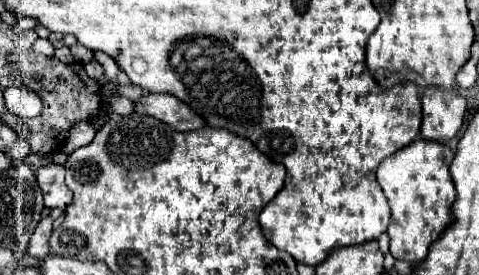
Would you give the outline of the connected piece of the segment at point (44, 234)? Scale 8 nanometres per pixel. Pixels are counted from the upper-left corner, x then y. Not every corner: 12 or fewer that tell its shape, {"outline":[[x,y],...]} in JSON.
{"outline":[[45,216],[35,228],[27,252],[35,258],[49,254],[53,218]]}

